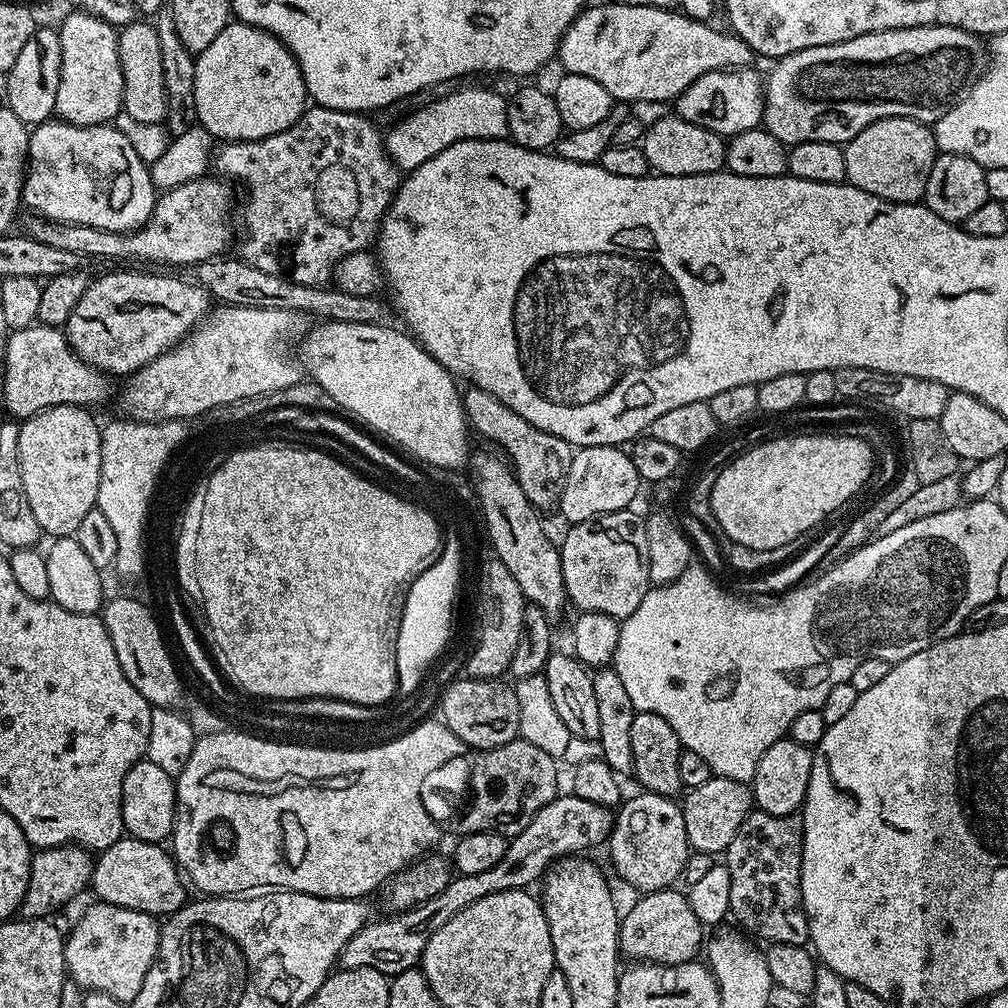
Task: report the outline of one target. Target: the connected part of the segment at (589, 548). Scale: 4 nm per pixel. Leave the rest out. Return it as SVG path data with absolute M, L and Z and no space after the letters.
M636 510L611 512L571 525L567 530L564 541L561 539L558 544L567 599L576 603L580 612L610 614L623 622L638 610L638 602L642 602L650 587L642 516Z

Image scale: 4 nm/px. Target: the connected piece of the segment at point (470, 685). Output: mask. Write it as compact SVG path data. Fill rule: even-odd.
M471 678L453 679L444 689L438 705L442 722L469 749L487 750L506 746L519 737L518 698L511 683L503 684L503 679L473 680Z

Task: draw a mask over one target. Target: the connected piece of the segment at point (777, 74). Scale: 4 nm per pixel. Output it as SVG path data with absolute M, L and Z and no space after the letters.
M923 24L917 28L895 28L894 30L882 30L881 32L871 32L862 34L858 38L850 38L846 42L838 42L830 46L810 46L806 50L798 50L789 56L781 56L775 61L776 64L769 70L768 76L764 80L764 118L762 127L774 138L781 140L786 146L801 144L802 142L830 142L831 144L845 145L854 139L859 132L866 130L879 120L894 118L895 116L905 116L911 120L921 120L923 124L932 126L936 121L944 117L944 113L950 111L952 107L959 104L962 97L972 87L974 81L983 76L990 63L990 52L985 41L981 37L975 36L972 32L967 32L954 26L942 26L941 24Z

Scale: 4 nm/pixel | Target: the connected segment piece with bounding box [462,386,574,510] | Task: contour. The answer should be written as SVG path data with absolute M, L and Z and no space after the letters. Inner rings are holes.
M465 387L462 392L464 415L468 417L471 431L488 440L493 440L498 447L504 448L503 455L516 474L516 481L522 486L522 494L537 508L555 509L560 503L560 495L566 486L566 474L570 470L570 462L574 451L573 445L567 444L554 434L546 434L546 430L538 430L538 426L530 426L522 414L514 414L510 406L498 402L494 394L481 388Z

